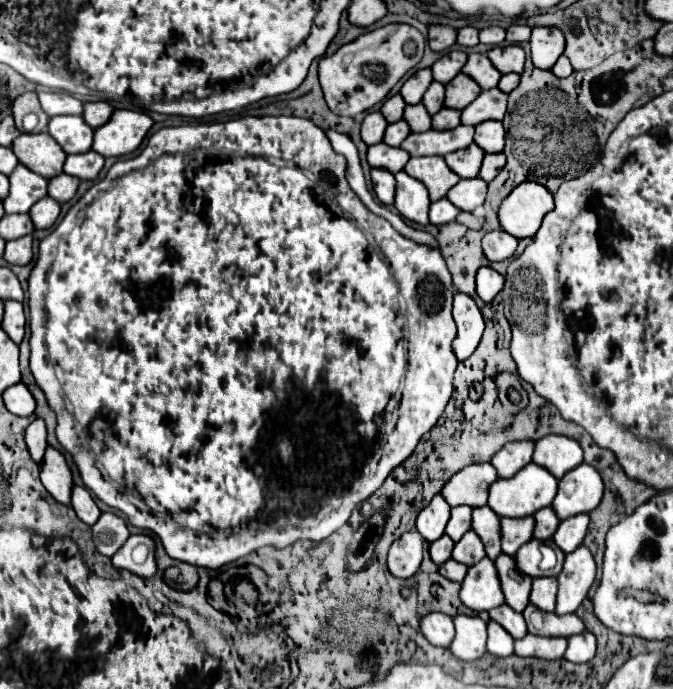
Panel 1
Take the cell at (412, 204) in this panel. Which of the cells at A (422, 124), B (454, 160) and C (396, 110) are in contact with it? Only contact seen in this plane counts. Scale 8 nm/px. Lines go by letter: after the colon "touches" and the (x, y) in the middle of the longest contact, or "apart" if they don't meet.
A: apart
B: apart
C: apart

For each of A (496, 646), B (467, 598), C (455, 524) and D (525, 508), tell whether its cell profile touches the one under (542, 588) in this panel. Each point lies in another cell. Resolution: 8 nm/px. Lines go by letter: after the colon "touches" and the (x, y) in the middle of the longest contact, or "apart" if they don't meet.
A: apart
B: apart
C: apart
D: apart

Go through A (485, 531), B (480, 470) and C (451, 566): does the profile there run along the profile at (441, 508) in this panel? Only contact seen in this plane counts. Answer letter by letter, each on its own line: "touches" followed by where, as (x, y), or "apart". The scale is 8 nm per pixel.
A: apart
B: touches (444, 499)
C: apart

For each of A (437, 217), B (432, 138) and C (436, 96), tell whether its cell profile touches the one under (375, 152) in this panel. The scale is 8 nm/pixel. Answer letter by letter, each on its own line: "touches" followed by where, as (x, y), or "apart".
A: apart
B: touches (405, 151)
C: apart

